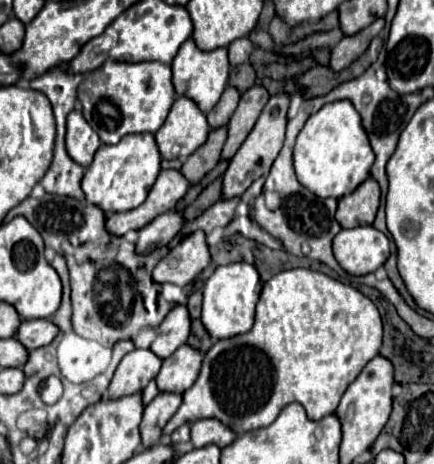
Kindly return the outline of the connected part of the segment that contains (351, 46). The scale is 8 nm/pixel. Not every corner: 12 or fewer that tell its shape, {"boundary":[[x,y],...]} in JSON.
{"boundary":[[383,20],[355,36],[345,36],[333,50],[329,68],[345,70],[383,30]]}

